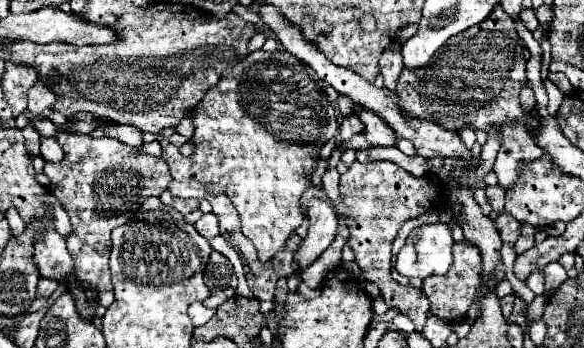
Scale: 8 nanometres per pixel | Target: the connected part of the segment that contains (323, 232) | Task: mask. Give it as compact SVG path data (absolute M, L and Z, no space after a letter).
M315 198L313 202L307 202L307 218L309 218L309 234L303 240L299 252L295 254L295 260L299 262L301 270L305 270L315 258L333 242L337 234L339 218L335 214L335 208L323 200Z

